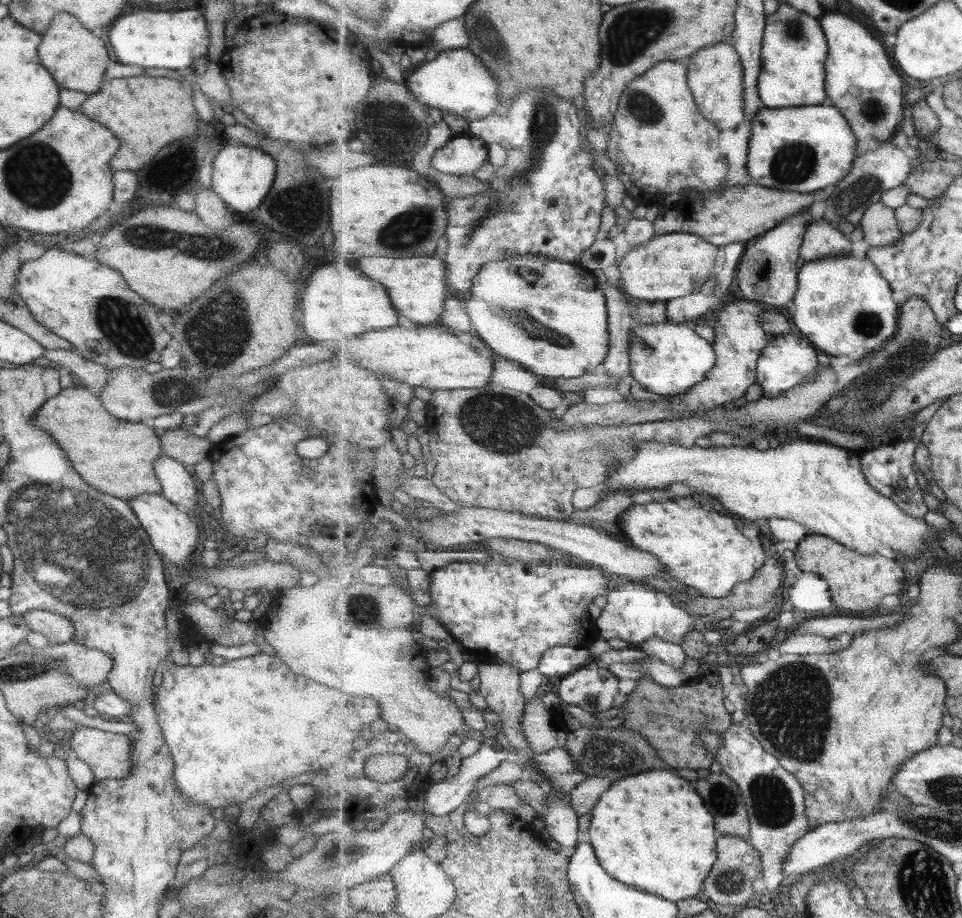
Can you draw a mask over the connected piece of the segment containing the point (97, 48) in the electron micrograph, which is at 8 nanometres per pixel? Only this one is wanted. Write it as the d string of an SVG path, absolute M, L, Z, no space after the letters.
M67 12L56 13L47 32L41 35L41 44L37 46L37 56L41 64L49 70L53 80L69 90L91 94L101 86L103 70L107 66L107 48L105 42L85 30L77 18Z

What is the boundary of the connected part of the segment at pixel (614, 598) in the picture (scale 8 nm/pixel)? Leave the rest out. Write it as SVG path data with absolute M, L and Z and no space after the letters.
M633 580L625 581L616 590L607 595L607 604L600 617L595 621L599 627L601 639L620 638L630 646L640 646L648 638L662 638L669 642L681 644L687 632L693 629L696 617L691 616L685 608L675 606L672 597L655 590L653 587Z

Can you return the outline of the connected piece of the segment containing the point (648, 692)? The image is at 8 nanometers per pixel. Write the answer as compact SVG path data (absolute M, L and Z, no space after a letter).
M646 676L638 681L622 704L625 728L641 734L657 751L659 758L671 768L679 770L711 768L715 764L715 753L708 750L700 735L702 726L710 732L725 732L731 724L731 713L727 712L723 694L723 682L719 679L712 683L705 678L678 687L664 687L657 684L653 677Z

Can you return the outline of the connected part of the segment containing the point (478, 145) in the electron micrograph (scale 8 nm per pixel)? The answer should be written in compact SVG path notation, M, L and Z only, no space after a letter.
M468 132L455 136L453 135L445 146L441 147L434 153L432 163L436 169L439 169L445 174L471 176L472 174L475 174L477 170L481 170L483 164L488 160L489 148L487 147L487 143L483 139L475 137Z

